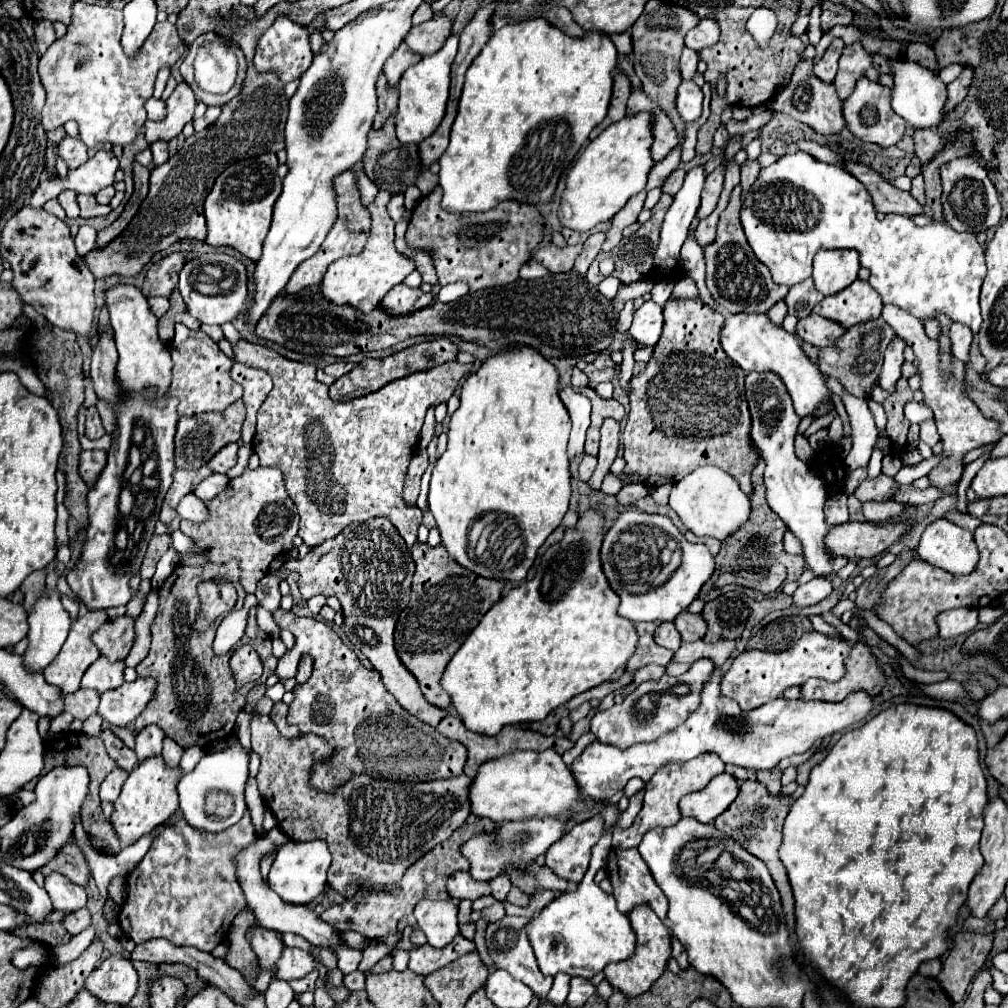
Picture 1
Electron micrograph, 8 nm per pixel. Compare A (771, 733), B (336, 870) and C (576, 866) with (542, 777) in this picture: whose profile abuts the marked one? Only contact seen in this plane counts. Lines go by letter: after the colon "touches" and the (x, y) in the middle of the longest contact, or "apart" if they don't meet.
A: touches (578, 789)
B: touches (467, 795)
C: touches (603, 818)

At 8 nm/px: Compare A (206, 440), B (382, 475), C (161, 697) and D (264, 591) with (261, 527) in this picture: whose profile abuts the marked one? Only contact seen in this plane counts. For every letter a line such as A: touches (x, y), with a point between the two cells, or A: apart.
A: apart
B: touches (287, 492)
C: touches (239, 570)
D: touches (258, 582)

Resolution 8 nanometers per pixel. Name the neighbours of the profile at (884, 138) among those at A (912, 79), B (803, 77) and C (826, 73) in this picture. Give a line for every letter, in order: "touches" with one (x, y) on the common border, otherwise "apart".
A: touches (895, 111)
B: touches (842, 114)
C: apart

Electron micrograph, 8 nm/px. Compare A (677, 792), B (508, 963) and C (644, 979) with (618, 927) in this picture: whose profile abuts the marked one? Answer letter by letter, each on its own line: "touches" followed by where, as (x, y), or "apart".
A: touches (612, 838)
B: touches (533, 952)
C: touches (634, 948)

